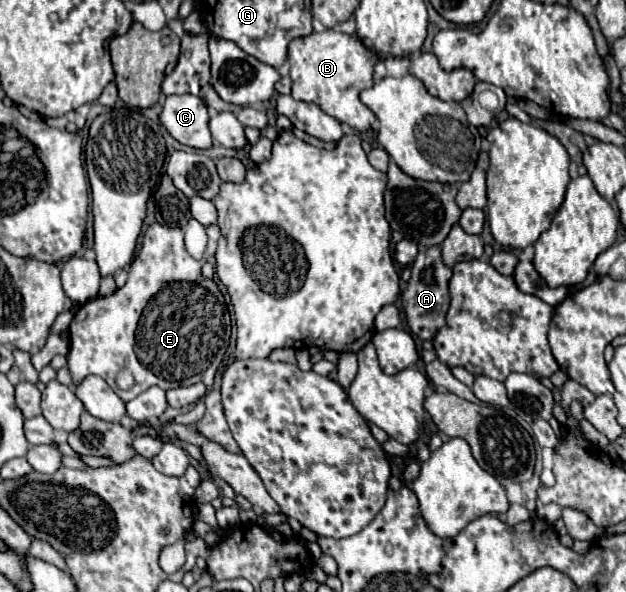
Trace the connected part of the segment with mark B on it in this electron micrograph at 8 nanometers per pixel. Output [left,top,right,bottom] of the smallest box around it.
[288,30,376,132]

